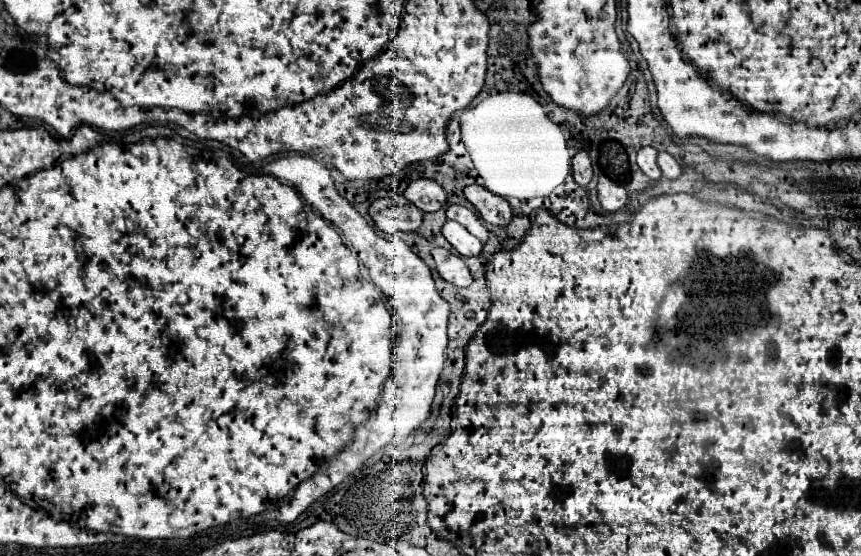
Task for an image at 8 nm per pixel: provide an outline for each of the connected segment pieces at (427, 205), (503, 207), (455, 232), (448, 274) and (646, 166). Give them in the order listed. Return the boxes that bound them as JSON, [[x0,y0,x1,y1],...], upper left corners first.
[[403,179,445,213],[465,185,513,225],[441,221,483,257],[431,249,473,287],[637,147,661,179]]

